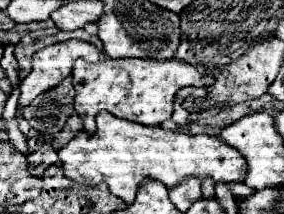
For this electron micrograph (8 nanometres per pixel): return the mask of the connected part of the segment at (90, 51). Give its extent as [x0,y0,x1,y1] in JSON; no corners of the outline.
[18,40,106,110]

